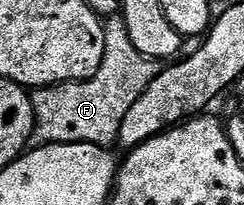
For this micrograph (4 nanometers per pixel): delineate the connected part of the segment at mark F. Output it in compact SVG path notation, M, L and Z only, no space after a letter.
M117 18L110 19L105 24L105 57L101 68L91 79L52 88L38 88L32 93L36 143L41 146L46 144L116 145L127 110L131 110L131 106L141 97L146 86L153 81L154 75L154 65L135 50L135 46L129 41L129 31L124 23Z

